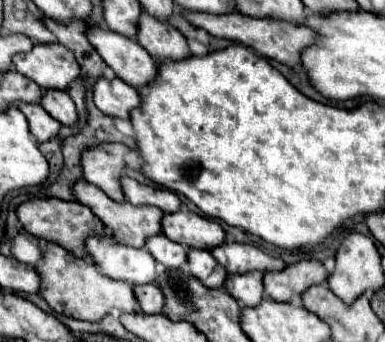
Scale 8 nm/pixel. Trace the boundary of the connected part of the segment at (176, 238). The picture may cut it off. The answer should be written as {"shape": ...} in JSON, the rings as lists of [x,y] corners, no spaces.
{"shape":[[[180,208],[172,214],[164,212],[162,234],[168,236],[172,242],[202,250],[212,250],[214,246],[224,242],[224,232],[216,220],[198,216],[188,208]]]}

